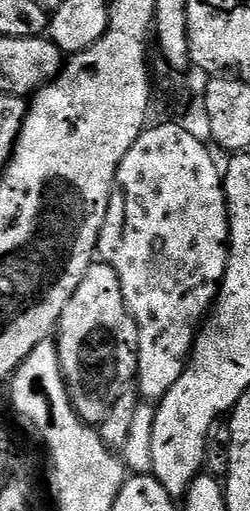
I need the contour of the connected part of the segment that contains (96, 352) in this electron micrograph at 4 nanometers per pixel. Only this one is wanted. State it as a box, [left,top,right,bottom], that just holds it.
[55,263,139,427]

